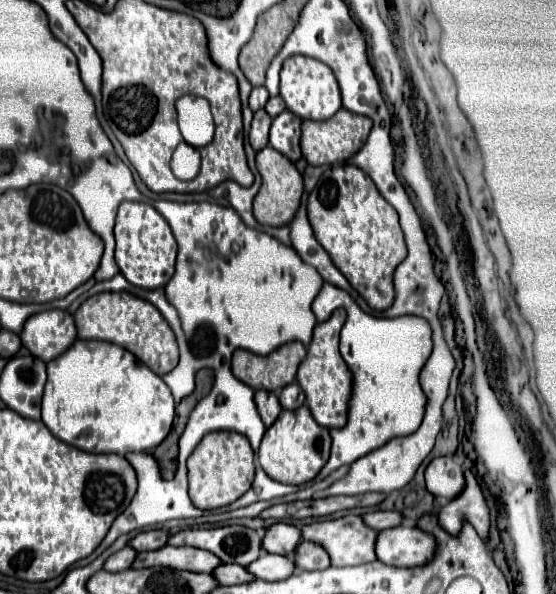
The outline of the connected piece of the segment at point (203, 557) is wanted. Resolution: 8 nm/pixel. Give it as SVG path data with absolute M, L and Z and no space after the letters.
M165 546L161 550L153 552L141 552L137 560L133 562L133 568L149 568L149 566L169 566L177 570L191 570L191 572L213 572L217 566L223 562L201 548L175 548L175 546Z

